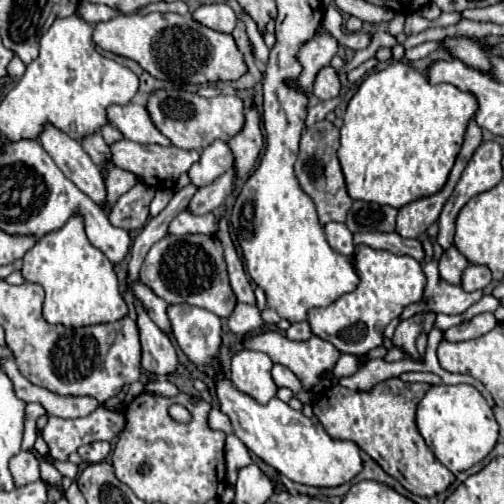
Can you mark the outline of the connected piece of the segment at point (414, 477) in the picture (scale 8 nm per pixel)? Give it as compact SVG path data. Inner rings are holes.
M388 378L376 384L372 392L350 392L336 384L314 402L314 414L334 440L356 442L408 492L430 498L444 492L454 482L454 474L438 464L416 428L416 406L428 388L430 384L410 384L400 378Z

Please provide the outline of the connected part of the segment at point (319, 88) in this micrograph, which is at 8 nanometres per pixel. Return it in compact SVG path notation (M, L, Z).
M324 66L314 80L314 90L312 94L318 96L320 100L328 100L332 96L336 96L340 90L340 78L338 72L332 66Z

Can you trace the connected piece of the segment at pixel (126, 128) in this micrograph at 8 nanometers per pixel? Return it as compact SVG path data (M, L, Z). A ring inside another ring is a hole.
M140 88L136 96L126 104L126 106L110 106L108 108L108 120L112 126L116 126L126 140L138 142L138 144L160 144L160 146L172 146L172 142L154 126L148 110L146 110L146 102L144 102L144 94L140 94Z

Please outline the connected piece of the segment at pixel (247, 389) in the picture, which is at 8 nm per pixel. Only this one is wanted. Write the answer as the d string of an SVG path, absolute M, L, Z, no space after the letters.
M240 350L232 358L232 384L260 404L268 404L276 394L272 380L272 360L264 352Z

